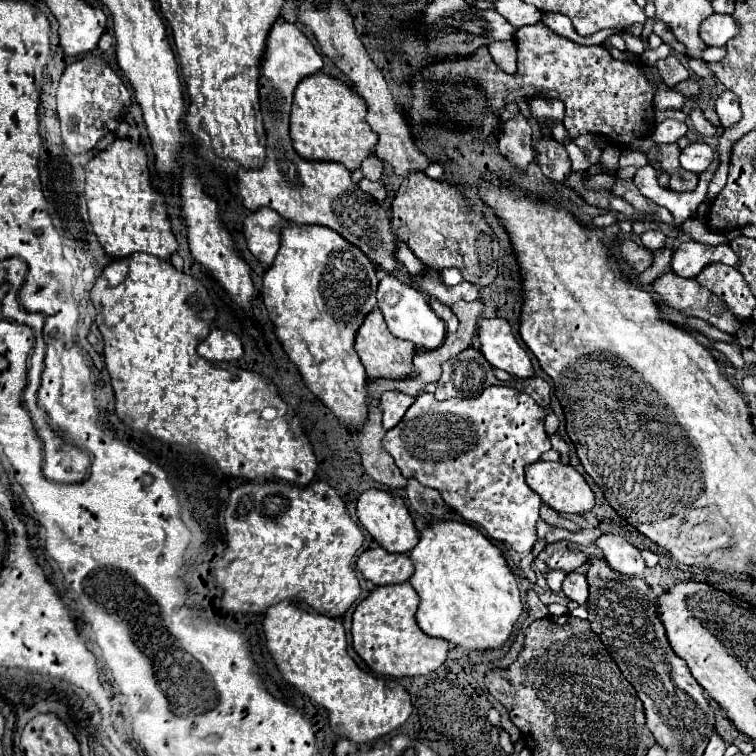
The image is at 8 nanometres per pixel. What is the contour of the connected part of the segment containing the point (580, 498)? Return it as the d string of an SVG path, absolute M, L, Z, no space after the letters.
M538 460L526 466L526 482L560 514L582 514L594 506L594 492L570 464Z

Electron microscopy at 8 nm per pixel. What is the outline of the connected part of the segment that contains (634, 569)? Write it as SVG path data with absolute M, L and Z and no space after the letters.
M606 534L598 538L598 548L604 552L604 558L608 564L626 576L638 576L646 568L644 558L640 556L640 550L624 540L624 536L618 534Z

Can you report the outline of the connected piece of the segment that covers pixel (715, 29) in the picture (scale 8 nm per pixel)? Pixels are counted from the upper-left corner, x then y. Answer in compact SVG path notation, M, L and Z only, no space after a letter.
M712 14L700 26L700 36L708 46L726 46L740 32L740 24L730 14Z

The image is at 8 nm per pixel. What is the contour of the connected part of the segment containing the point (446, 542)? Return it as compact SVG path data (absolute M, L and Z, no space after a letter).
M454 520L428 524L410 560L416 572L408 582L420 596L416 622L428 636L444 638L464 650L500 648L508 640L522 612L520 592L502 550L476 526Z

